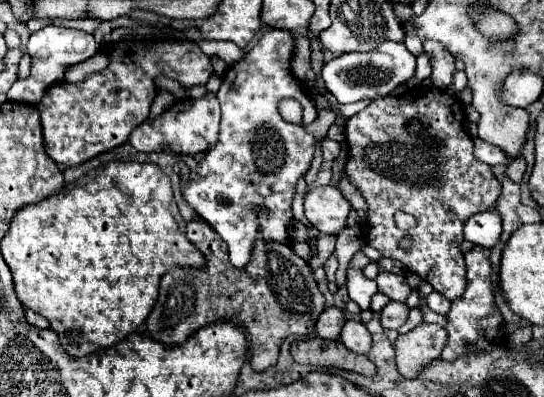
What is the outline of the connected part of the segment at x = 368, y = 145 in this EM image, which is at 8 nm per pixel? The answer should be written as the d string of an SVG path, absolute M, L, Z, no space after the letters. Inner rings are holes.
M420 85L408 89L406 95L400 97L380 97L364 111L350 117L344 127L348 143L346 177L362 193L368 205L368 219L362 225L364 243L380 251L382 257L402 261L412 273L418 273L448 301L460 299L466 289L466 261L460 249L464 241L464 223L474 213L492 209L500 195L500 183L492 175L490 167L476 161L472 155L472 141L466 131L464 119L466 117L460 101L454 101L454 97L450 97L446 91ZM398 209L414 215L418 221L416 227L412 227L410 231L398 229L394 221L394 213ZM406 235L412 239L412 247L408 251L398 247L398 241Z

